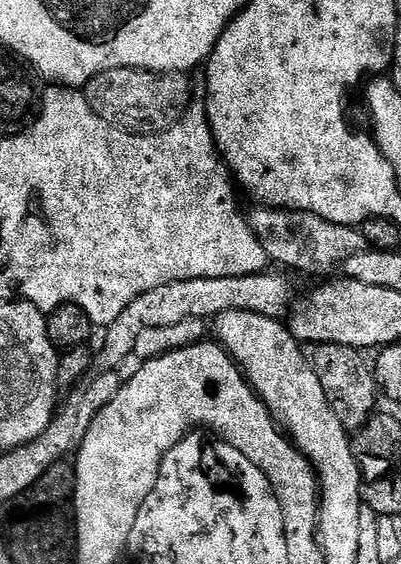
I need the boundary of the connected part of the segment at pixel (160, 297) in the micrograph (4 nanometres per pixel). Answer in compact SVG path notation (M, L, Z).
M264 271L245 277L225 279L185 279L163 284L151 291L143 292L104 330L103 346L95 353L94 368L99 373L118 370L123 360L130 358L139 335L154 327L169 327L183 323L185 319L201 319L205 323L219 318L225 312L256 312L257 315L283 319L296 300L297 292L291 286L286 272Z

